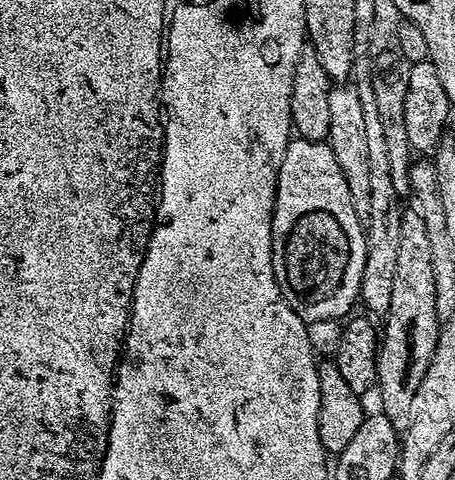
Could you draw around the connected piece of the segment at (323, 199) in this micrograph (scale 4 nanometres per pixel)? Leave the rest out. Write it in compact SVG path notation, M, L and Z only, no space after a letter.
M289 140L276 179L272 265L290 310L305 322L347 317L360 298L367 241L365 225L350 198L350 186L346 186L334 150L323 140Z

